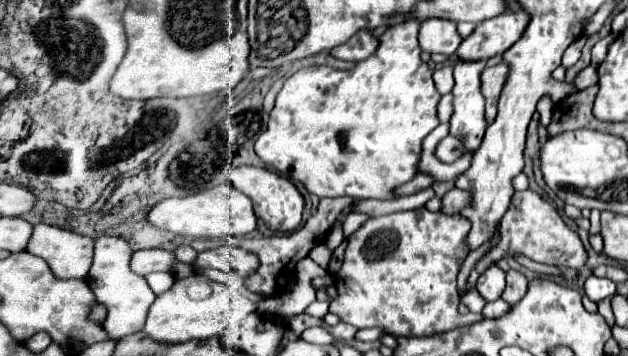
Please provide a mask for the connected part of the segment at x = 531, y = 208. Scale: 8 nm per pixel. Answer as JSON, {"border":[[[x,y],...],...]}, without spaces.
{"border":[[[531,189],[513,193],[509,209],[499,223],[499,241],[495,243],[495,247],[491,247],[491,251],[487,251],[475,263],[475,267],[467,279],[466,291],[475,288],[477,279],[487,267],[495,265],[497,261],[501,261],[505,257],[515,257],[515,255],[525,255],[527,259],[537,261],[537,263],[561,265],[561,267],[571,267],[571,269],[579,269],[587,261],[587,253],[583,249],[579,235],[563,221],[559,209],[553,207],[551,203],[547,203],[539,193],[535,193]]]}

